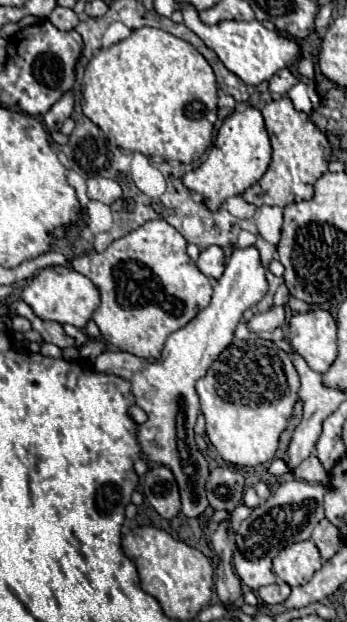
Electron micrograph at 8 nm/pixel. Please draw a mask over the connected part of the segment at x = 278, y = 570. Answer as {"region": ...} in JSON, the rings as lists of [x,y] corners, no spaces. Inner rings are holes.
{"region":[[[310,540],[296,542],[286,546],[276,558],[274,558],[274,574],[280,576],[286,584],[300,586],[312,578],[316,570],[322,566],[320,552],[316,546],[312,546]]]}

